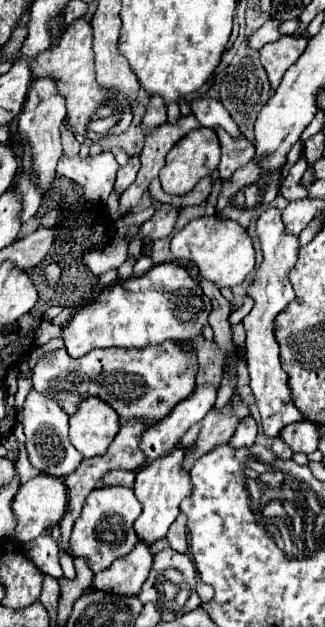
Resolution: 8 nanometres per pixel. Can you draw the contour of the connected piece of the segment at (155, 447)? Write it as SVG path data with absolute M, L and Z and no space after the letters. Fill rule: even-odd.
M198 385L194 391L194 397L180 401L178 407L174 407L174 413L162 421L162 425L154 425L154 429L146 429L140 439L140 449L146 455L146 467L158 459L176 449L178 441L184 437L184 433L206 413L212 409L216 401L216 389L212 385Z

